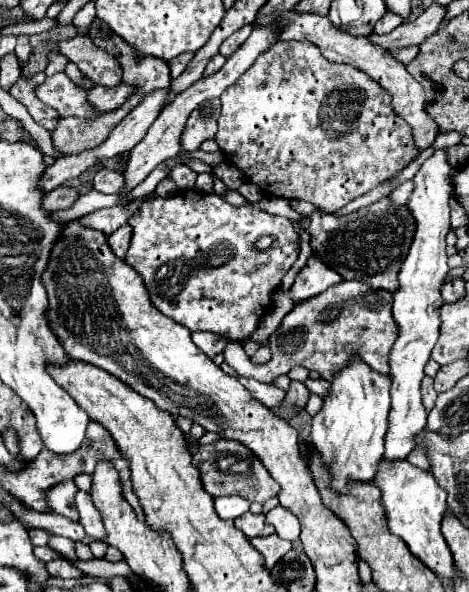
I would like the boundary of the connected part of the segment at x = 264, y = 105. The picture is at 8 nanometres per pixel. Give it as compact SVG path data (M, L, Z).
M278 41L274 47L270 47L270 51L262 53L256 59L256 63L234 85L230 85L220 95L220 101L222 101L222 109L220 109L220 117L218 117L218 133L214 139L220 145L220 149L224 151L226 159L230 159L246 175L246 179L250 183L256 183L262 189L263 195L278 195L278 197L286 197L290 201L292 199L310 201L310 203L318 205L324 213L334 213L336 209L346 205L350 199L372 191L378 183L386 181L396 171L404 169L416 157L414 155L416 147L412 141L410 125L392 111L390 95L376 81L372 81L366 73L362 73L360 69L356 69L352 65L330 63L328 59L324 59L320 55L320 49L308 41Z

